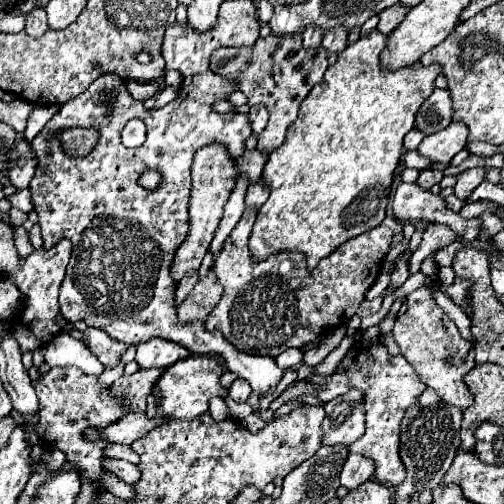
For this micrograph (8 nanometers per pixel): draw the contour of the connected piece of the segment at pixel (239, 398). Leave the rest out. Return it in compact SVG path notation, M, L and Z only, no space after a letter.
M237 378L233 382L233 386L229 388L229 398L233 398L235 402L247 402L247 398L249 398L251 392L253 390L249 388L249 382L245 382L243 378Z

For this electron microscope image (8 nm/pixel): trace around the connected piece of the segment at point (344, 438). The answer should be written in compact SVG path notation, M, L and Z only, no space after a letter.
M353 388L345 396L339 396L325 404L323 446L349 446L365 432L363 394Z

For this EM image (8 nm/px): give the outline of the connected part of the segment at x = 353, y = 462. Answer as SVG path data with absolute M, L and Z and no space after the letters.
M349 454L341 470L341 486L345 486L347 490L353 490L359 484L367 482L373 476L373 472L375 472L373 460L361 454Z

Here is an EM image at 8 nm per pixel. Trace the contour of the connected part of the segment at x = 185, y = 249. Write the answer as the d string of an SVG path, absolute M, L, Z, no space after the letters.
M207 144L203 148L197 150L195 154L195 162L193 162L193 188L191 188L191 206L189 206L189 216L191 216L191 232L189 238L181 244L181 248L175 254L173 266L171 266L171 274L173 278L179 282L187 272L197 270L201 266L201 260L205 256L205 250L209 248L215 230L221 222L223 216L223 206L227 204L231 190L235 186L233 176L237 176L237 170L233 168L235 158L231 158L227 154L227 148L223 144Z

